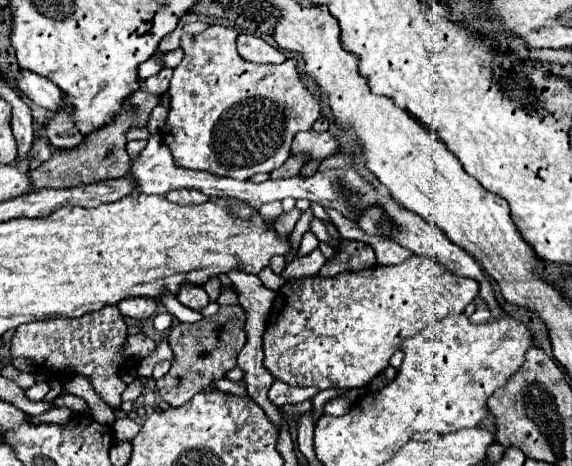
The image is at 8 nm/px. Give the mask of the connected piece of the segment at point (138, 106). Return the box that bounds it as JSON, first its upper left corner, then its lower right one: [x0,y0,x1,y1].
[27,90,159,190]

